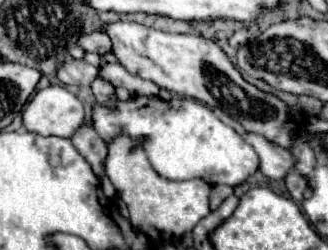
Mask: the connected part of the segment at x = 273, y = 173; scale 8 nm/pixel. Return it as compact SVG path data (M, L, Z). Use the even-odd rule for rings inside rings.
M247 134L245 140L255 148L255 152L259 154L259 170L273 178L273 180L281 180L291 172L291 162L295 162L295 158L291 158L291 152L285 148L275 146L273 142L265 140L263 136L257 134Z

